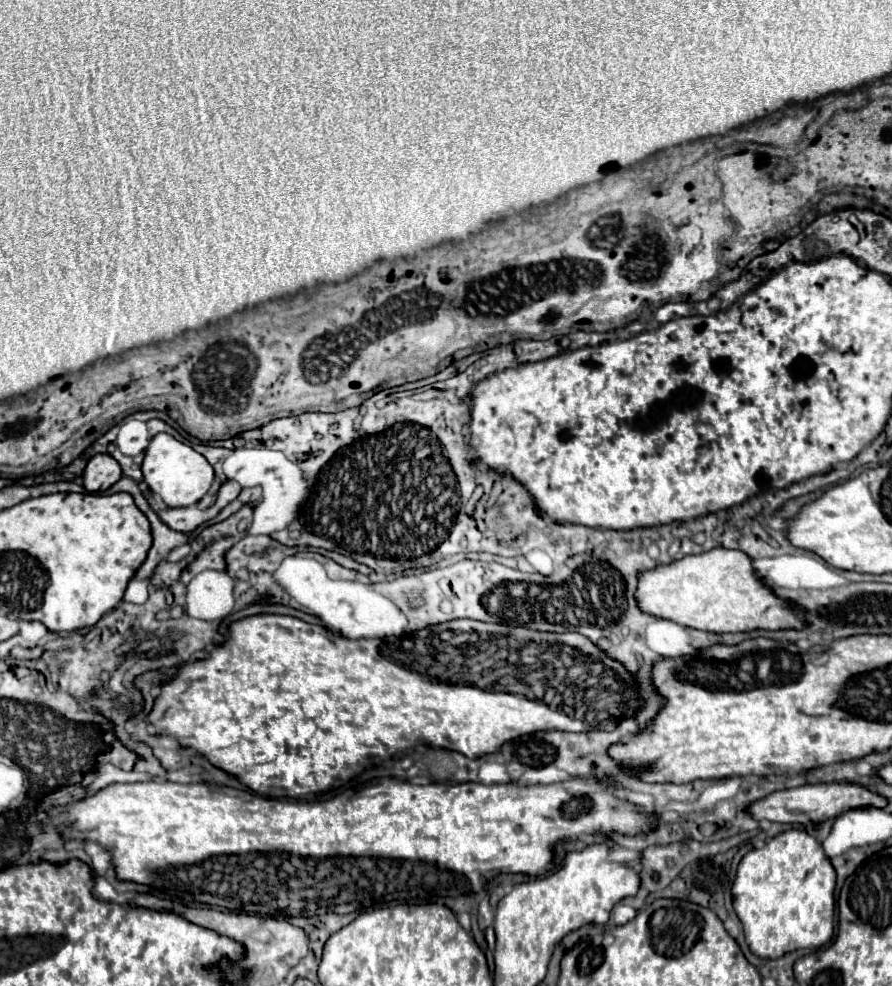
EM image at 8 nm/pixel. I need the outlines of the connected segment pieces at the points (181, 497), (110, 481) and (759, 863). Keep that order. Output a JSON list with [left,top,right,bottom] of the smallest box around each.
[[141,433,215,507],[83,455,123,493],[733,829,835,959]]

